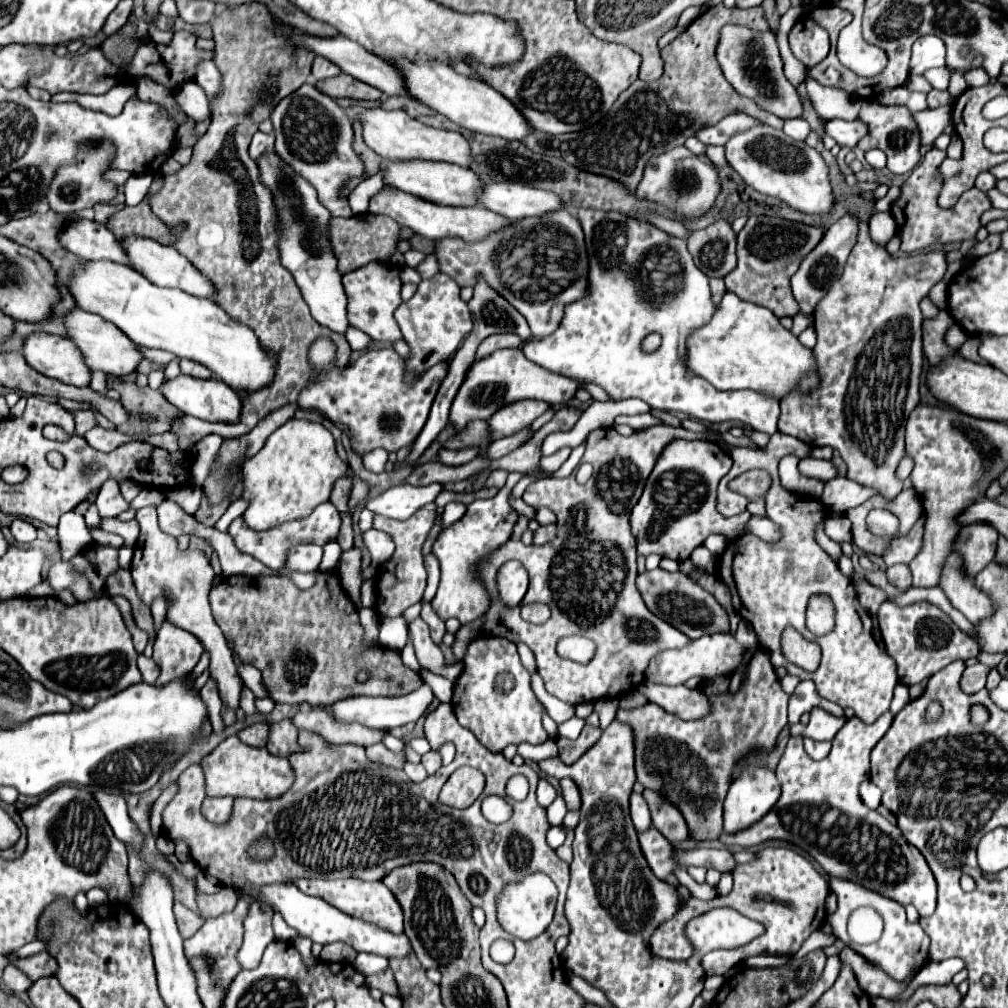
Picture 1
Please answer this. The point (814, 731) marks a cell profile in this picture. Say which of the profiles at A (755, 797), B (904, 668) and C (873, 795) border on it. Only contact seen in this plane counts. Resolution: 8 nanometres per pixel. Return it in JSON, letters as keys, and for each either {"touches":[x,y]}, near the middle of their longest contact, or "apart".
{"A":"apart","B":"apart","C":"apart"}

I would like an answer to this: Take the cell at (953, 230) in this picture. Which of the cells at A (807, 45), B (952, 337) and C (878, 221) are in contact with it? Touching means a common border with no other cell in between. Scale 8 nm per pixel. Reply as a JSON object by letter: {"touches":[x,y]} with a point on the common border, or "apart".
{"A":"apart","B":"apart","C":{"touches":[894,219]}}

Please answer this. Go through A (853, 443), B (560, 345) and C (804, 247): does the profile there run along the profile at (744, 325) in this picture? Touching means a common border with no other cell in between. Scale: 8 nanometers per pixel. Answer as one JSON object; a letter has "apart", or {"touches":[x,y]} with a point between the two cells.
{"A":{"touches":[814,386]},"B":{"touches":[708,380]},"C":{"touches":[754,303]}}

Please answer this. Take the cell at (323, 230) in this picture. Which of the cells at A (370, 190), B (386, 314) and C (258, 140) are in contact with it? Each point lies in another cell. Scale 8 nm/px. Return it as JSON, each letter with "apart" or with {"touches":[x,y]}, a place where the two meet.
{"A":"apart","B":{"touches":[346,300]},"C":{"touches":[263,151]}}

